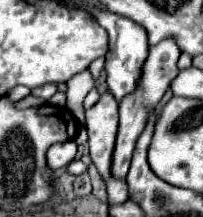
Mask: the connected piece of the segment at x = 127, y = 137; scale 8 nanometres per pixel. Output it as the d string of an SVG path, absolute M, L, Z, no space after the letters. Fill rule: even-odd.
M167 37L161 43L149 47L149 57L147 57L147 61L143 65L143 73L137 81L137 89L119 101L119 133L117 133L117 145L115 145L115 157L113 157L115 177L127 177L135 143L137 143L139 135L145 131L155 105L161 101L163 93L169 89L171 81L179 73L179 69L177 69L179 55L181 55L181 49L173 37Z

